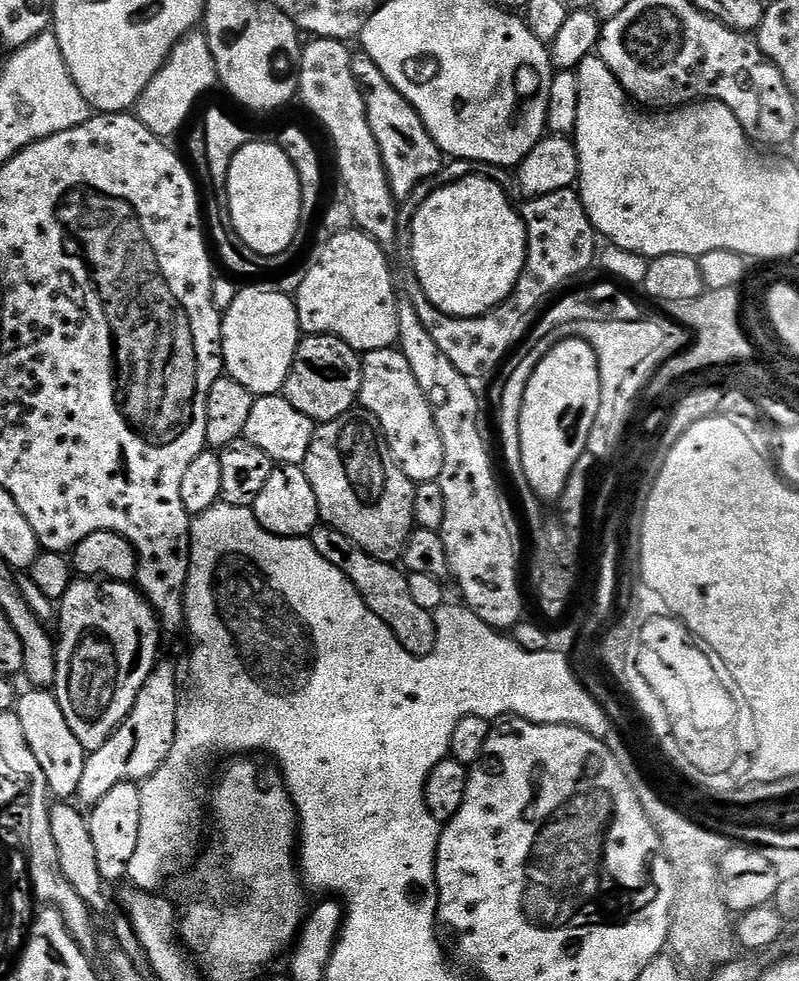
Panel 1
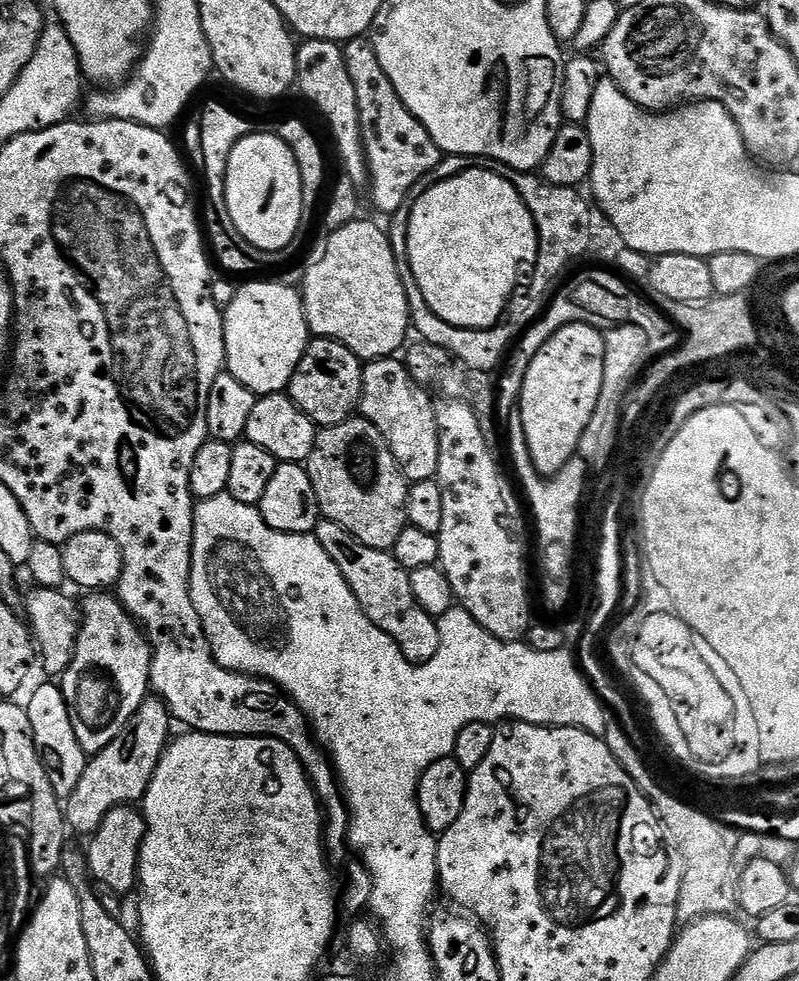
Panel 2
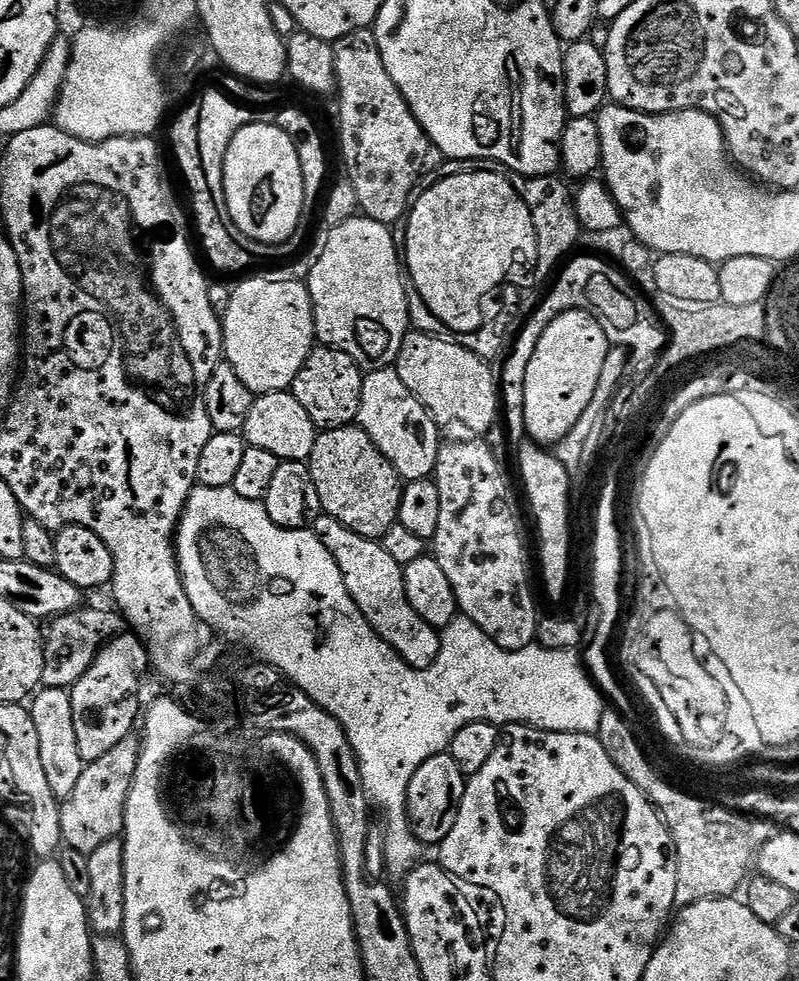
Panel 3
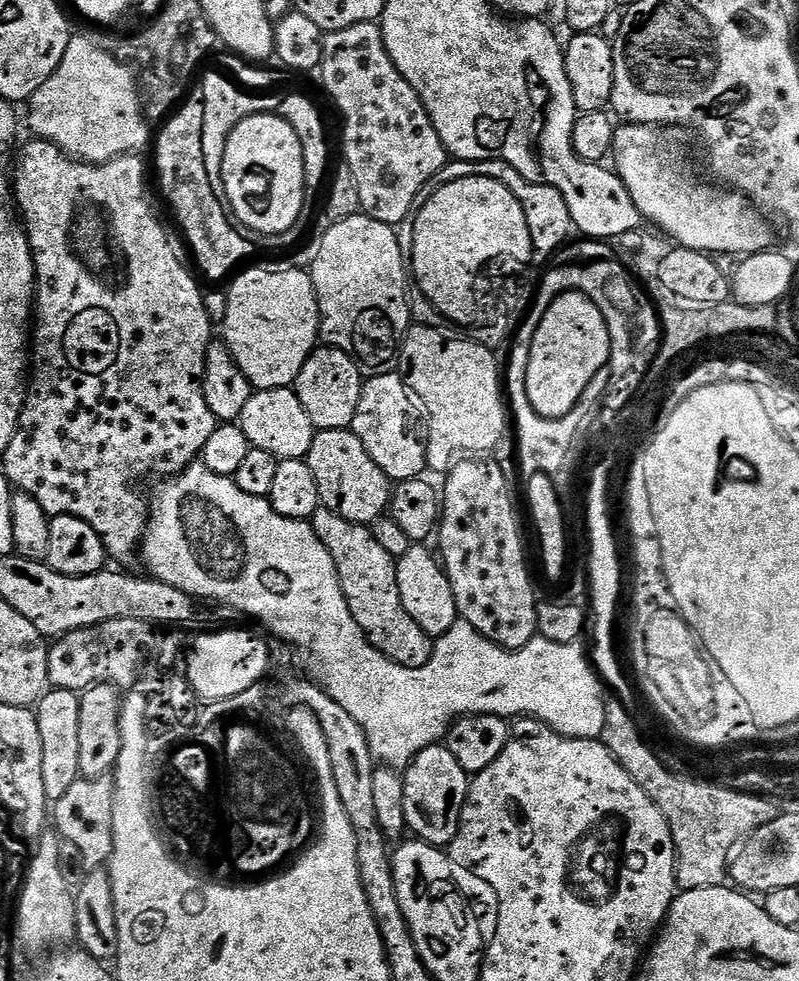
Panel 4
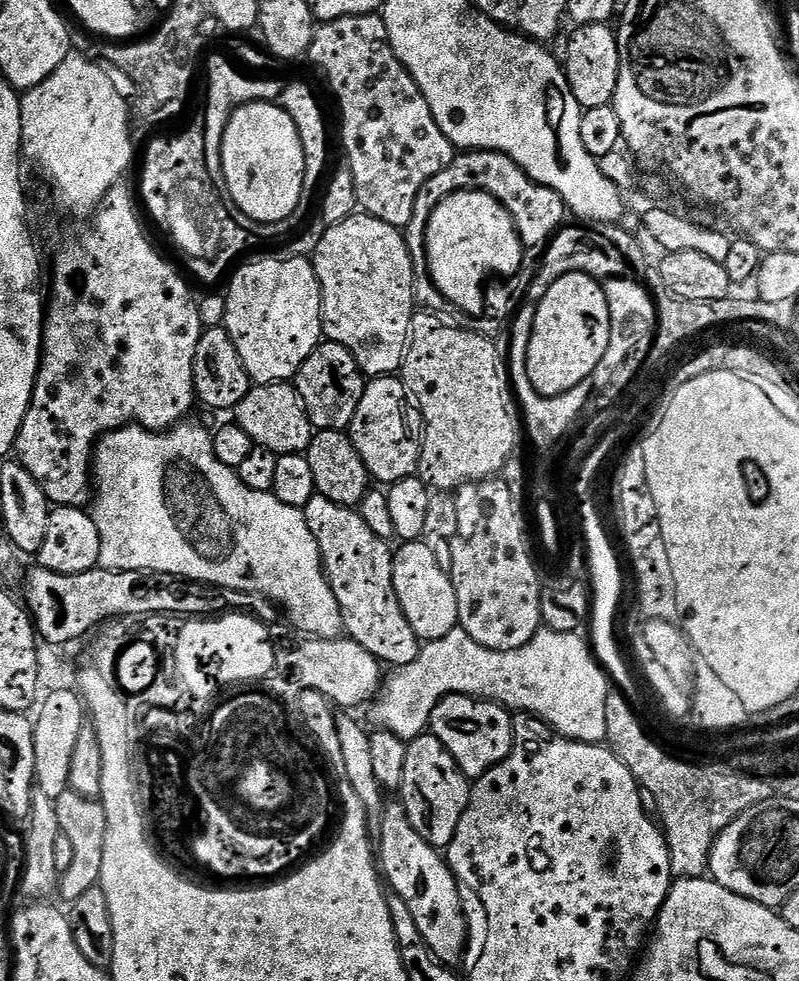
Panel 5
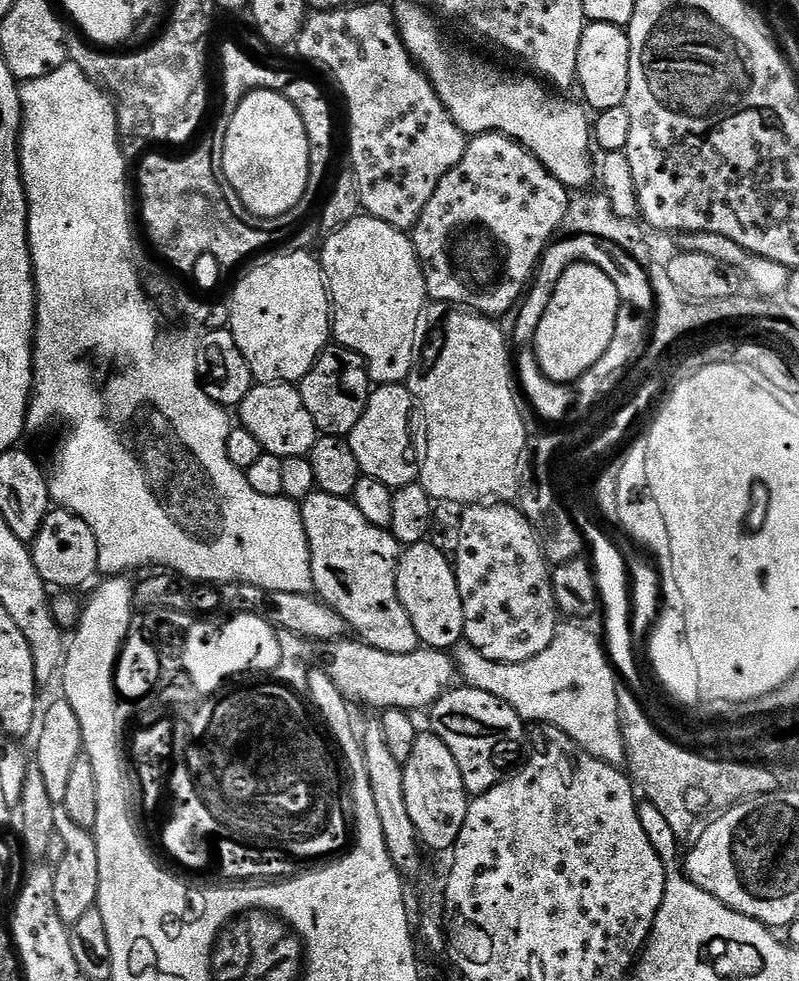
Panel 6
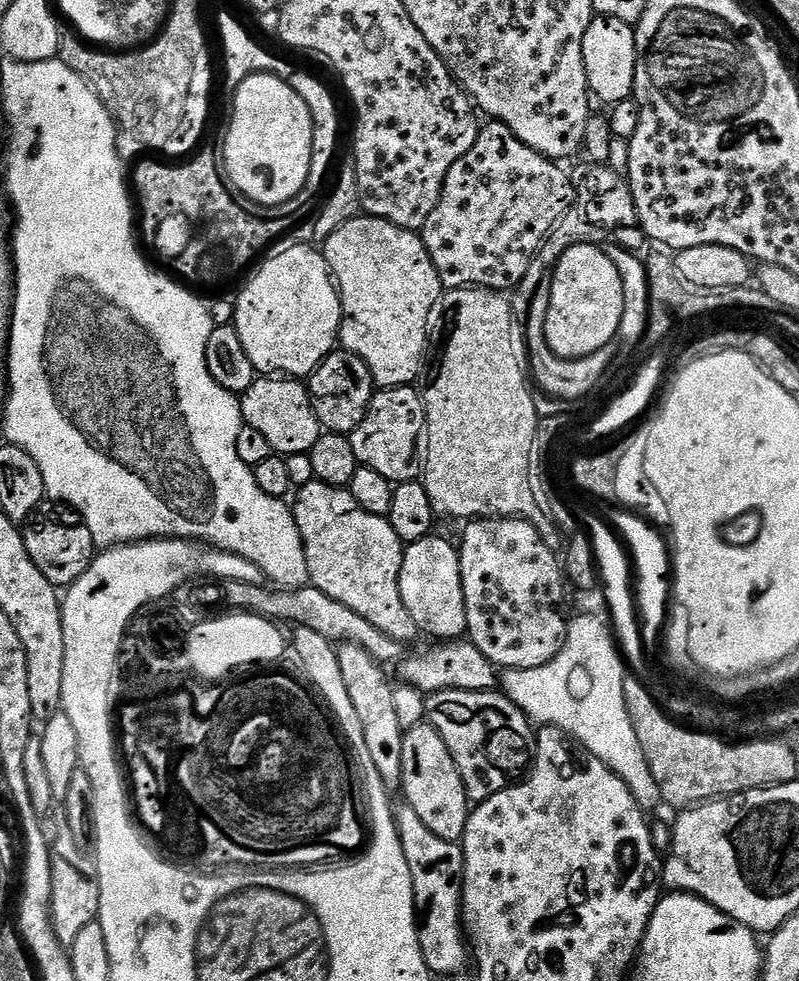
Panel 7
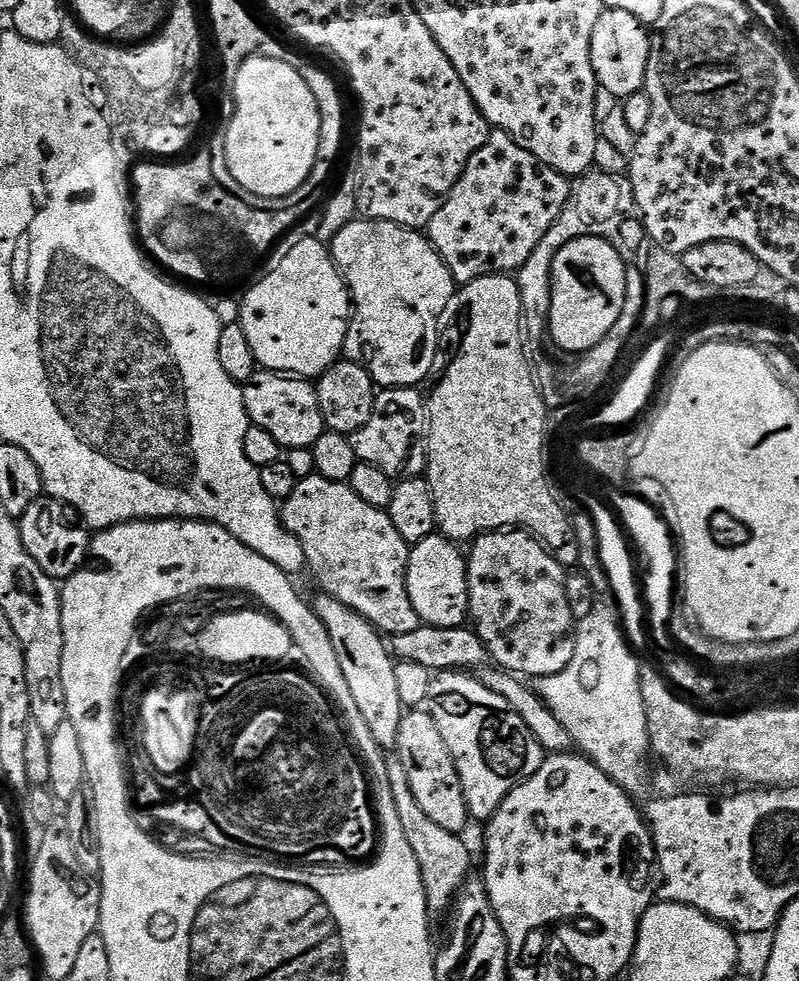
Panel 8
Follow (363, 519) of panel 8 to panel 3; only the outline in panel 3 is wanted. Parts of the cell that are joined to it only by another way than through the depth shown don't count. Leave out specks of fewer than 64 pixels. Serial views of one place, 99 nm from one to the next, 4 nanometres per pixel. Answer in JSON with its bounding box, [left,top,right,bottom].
[314,514,441,668]

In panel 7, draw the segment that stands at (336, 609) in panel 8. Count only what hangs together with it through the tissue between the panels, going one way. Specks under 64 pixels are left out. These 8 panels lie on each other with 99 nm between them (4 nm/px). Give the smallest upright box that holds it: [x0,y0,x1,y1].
[338,642,406,790]

